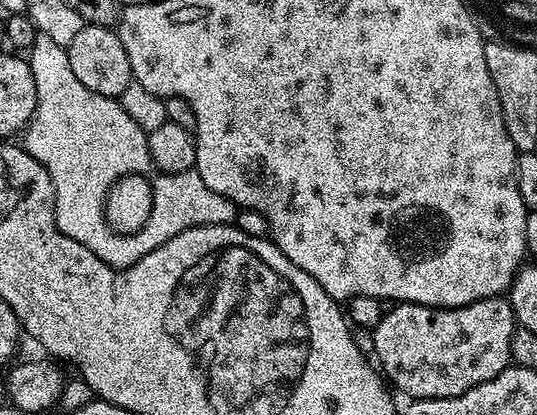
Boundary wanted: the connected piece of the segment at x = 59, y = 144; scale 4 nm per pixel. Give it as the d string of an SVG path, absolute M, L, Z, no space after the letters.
M43 34L35 38L35 46L29 52L29 62L31 72L35 78L35 84L37 85L37 105L35 106L33 117L21 132L21 146L23 150L28 151L47 170L49 177L53 181L53 185L55 186L55 220L61 229L61 233L65 233L65 237L73 237L73 241L81 241L81 245L85 245L85 249L97 253L97 257L101 257L101 261L105 261L105 265L122 269L133 265L137 261L141 261L141 257L145 257L145 253L153 253L153 249L157 249L157 245L169 241L169 237L177 237L177 233L181 233L185 229L189 229L190 227L206 227L207 225L217 225L218 223L231 225L236 222L237 208L235 204L229 202L225 197L221 197L221 193L213 193L213 189L209 189L209 185L205 185L205 181L201 181L199 174L192 169L185 173L173 173L172 175L159 173L154 176L154 203L152 205L152 212L149 213L149 219L145 221L145 225L140 231L134 232L132 235L123 235L121 232L117 232L111 228L107 223L104 211L107 195L110 193L111 187L119 179L126 177L126 175L142 175L152 170L153 164L151 162L151 154L149 153L149 145L147 144L148 132L143 131L140 125L137 125L137 122L133 121L132 117L129 117L129 113L122 107L118 98L110 99L101 93L93 93L93 89L85 89L85 85L81 85L81 81L77 81L77 76L73 74L73 69L69 69L67 48L57 45L52 38Z

